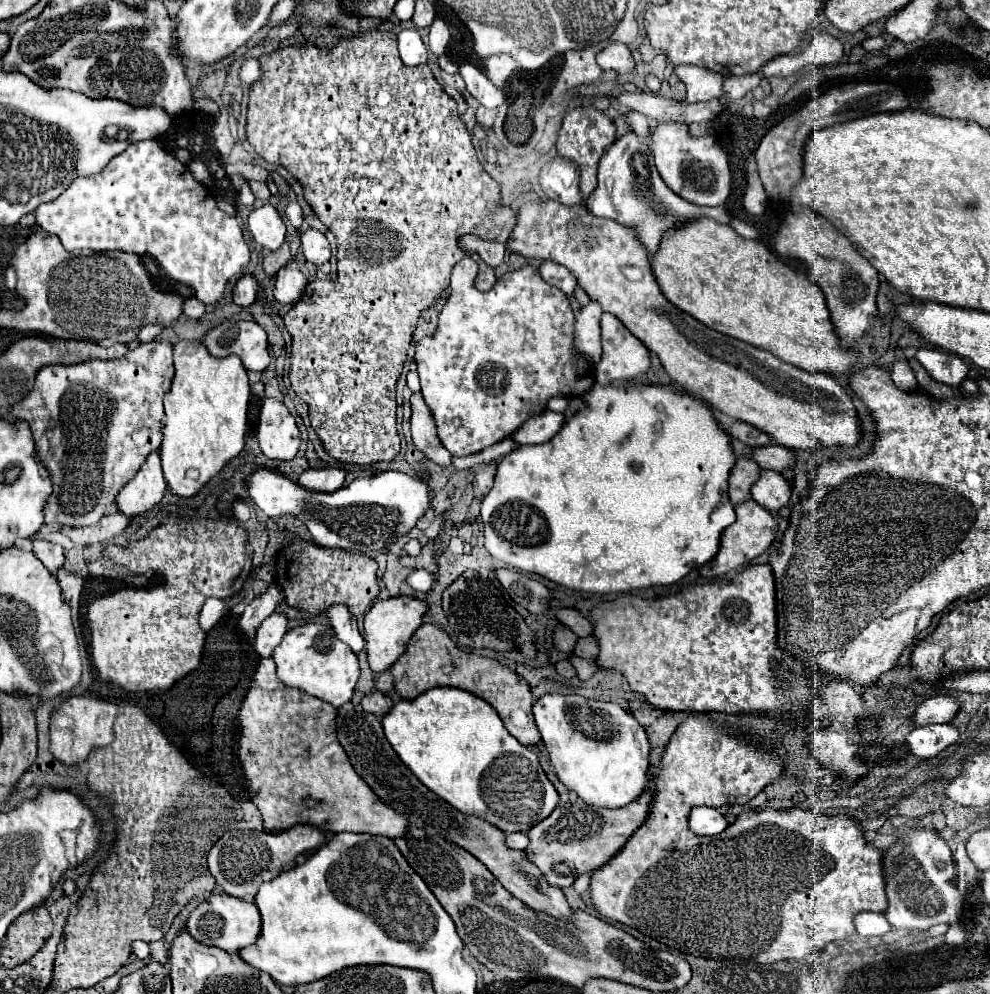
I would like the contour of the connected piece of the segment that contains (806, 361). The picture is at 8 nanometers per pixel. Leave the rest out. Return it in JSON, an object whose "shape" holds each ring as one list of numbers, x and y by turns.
{"shape":[[697,218,697,222,689,222,685,230,673,230,673,234,665,234,665,238,661,238,661,250,657,250,657,254,653,254,649,260,663,296,679,310,725,336,733,336,763,348,783,362,809,372,839,374,857,360,855,354,849,354,849,350,841,346,829,320,829,310,825,306,821,288,815,286,805,274,801,280,801,276,783,264,771,250,767,250,765,244,757,240,745,240,729,224,719,224,711,218]]}

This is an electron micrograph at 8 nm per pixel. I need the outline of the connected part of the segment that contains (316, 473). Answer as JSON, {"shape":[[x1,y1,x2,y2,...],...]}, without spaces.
{"shape":[[321,468,321,470,305,470,297,482,309,490,335,492,343,486,345,476,347,476,345,468]]}

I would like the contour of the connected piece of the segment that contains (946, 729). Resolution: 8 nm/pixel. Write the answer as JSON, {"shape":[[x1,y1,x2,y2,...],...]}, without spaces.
{"shape":[[927,724,921,728,915,728,907,736,909,754,921,760,933,758,939,752,943,752,947,746,951,746,959,738,959,732,953,724]]}

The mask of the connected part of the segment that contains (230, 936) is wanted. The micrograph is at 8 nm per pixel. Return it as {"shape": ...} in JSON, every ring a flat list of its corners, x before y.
{"shape":[[211,894,207,900,203,900,191,914,185,924,189,934,197,938,197,942,205,946,217,946,229,954,239,952,245,946,251,946,259,934,261,934,261,914,255,904,249,904,245,900,237,900,229,894]]}

